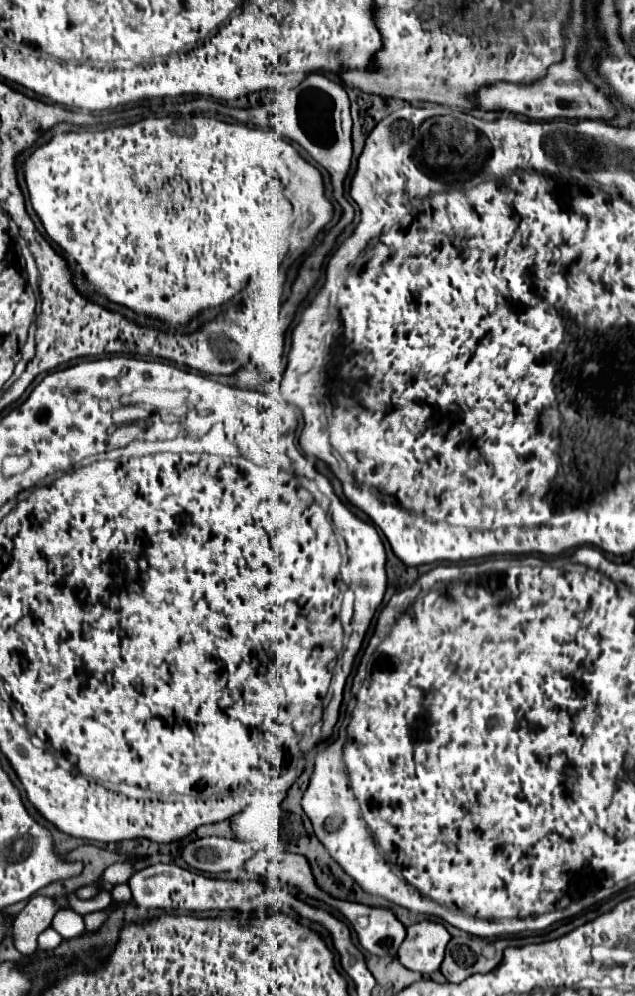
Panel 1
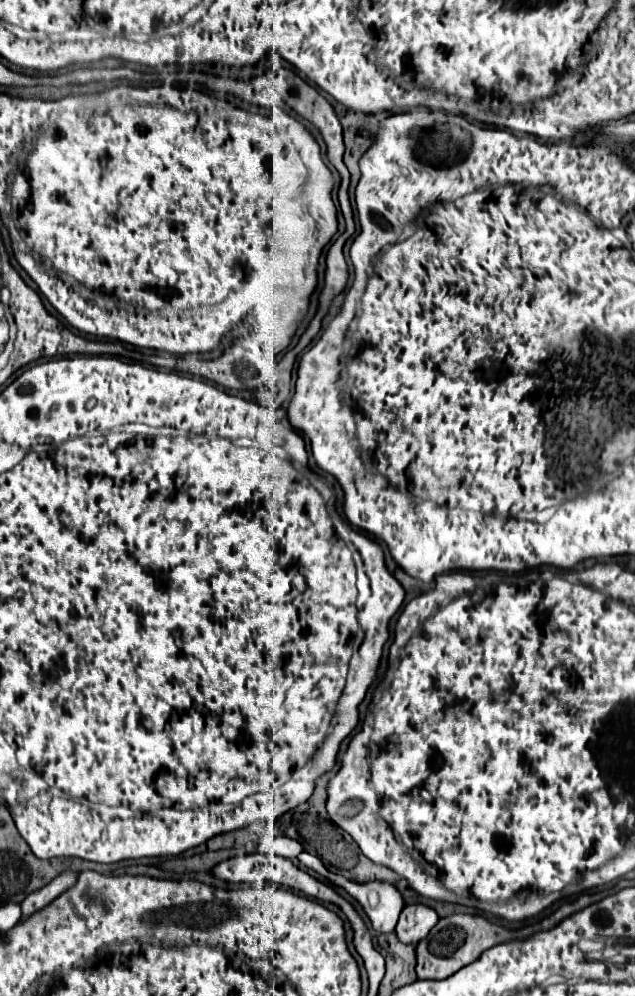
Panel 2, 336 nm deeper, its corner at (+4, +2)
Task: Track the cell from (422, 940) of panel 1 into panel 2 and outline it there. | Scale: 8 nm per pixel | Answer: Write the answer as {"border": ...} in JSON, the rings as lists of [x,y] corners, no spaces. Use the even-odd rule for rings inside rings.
{"border":[[[406,905],[400,921],[396,925],[396,933],[400,941],[416,945],[422,937],[430,933],[430,929],[436,925],[438,915],[432,907],[428,905]]]}

